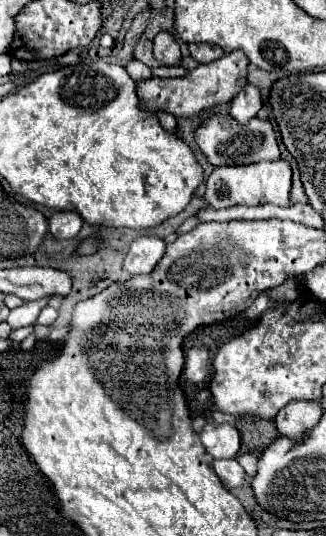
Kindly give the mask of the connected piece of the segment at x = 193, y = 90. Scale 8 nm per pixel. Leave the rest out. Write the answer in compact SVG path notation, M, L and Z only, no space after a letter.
M238 50L232 54L224 54L220 60L210 64L200 64L196 70L190 70L182 78L148 78L136 82L136 94L140 100L140 108L150 114L168 112L176 118L196 120L204 112L228 104L244 86L246 86L248 58Z

